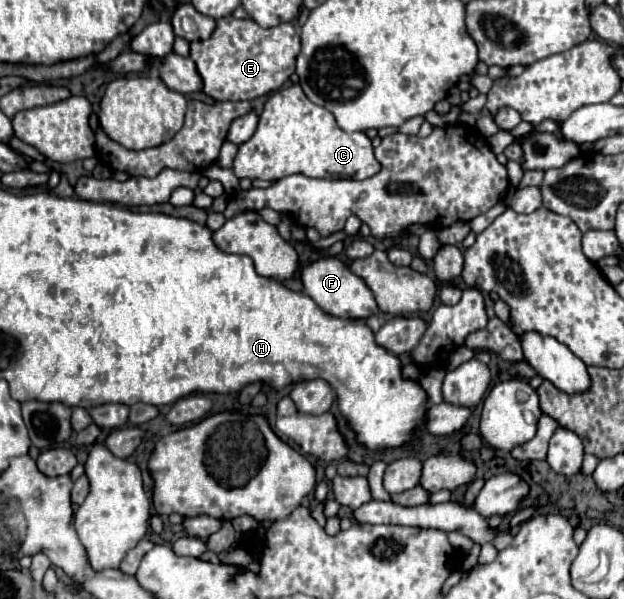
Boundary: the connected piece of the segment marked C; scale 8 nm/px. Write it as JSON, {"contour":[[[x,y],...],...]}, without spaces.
{"contour":[[[294,84],[268,96],[258,118],[258,128],[254,136],[238,148],[232,170],[238,178],[250,180],[280,180],[290,174],[304,174],[312,178],[356,176],[356,180],[364,180],[374,176],[380,166],[374,158],[370,138],[364,132],[342,132],[336,126],[334,116],[326,108],[310,102],[300,84]]]}

